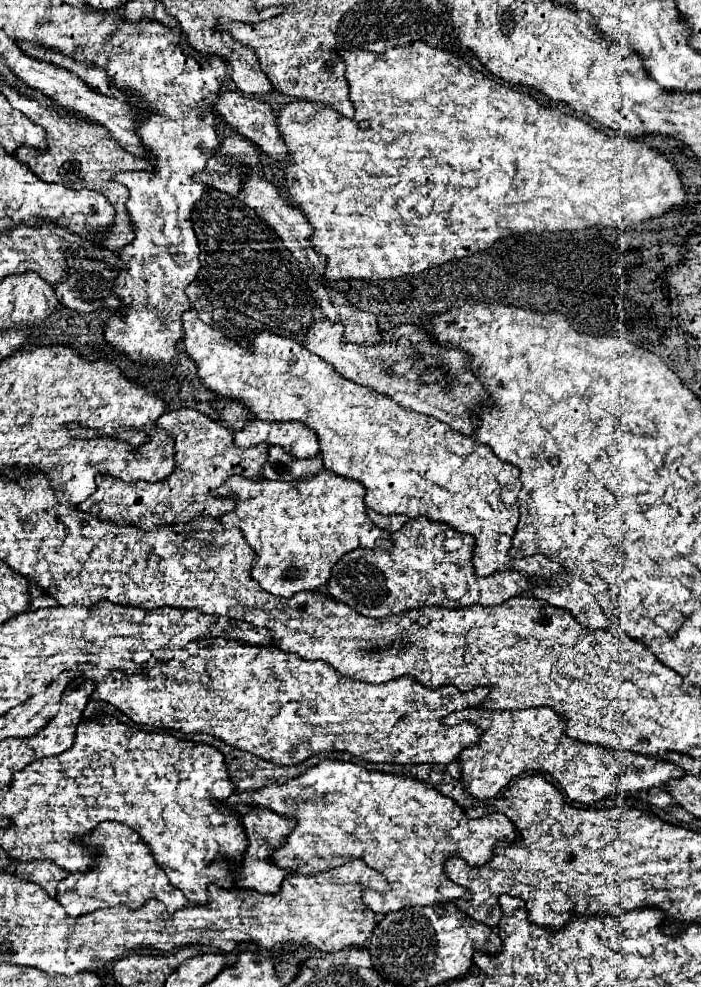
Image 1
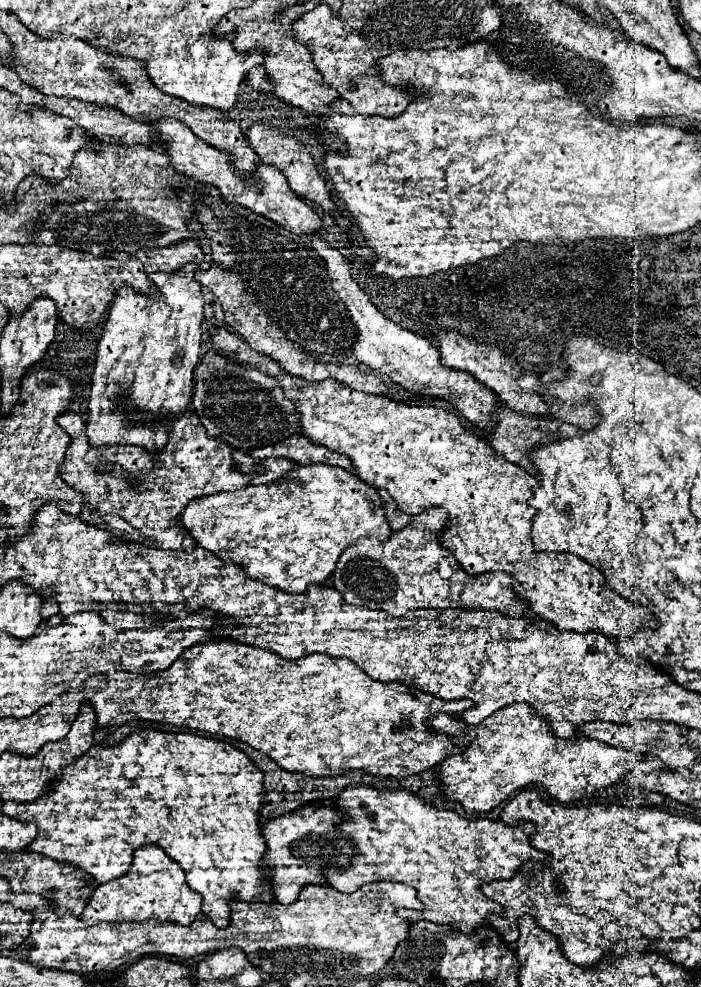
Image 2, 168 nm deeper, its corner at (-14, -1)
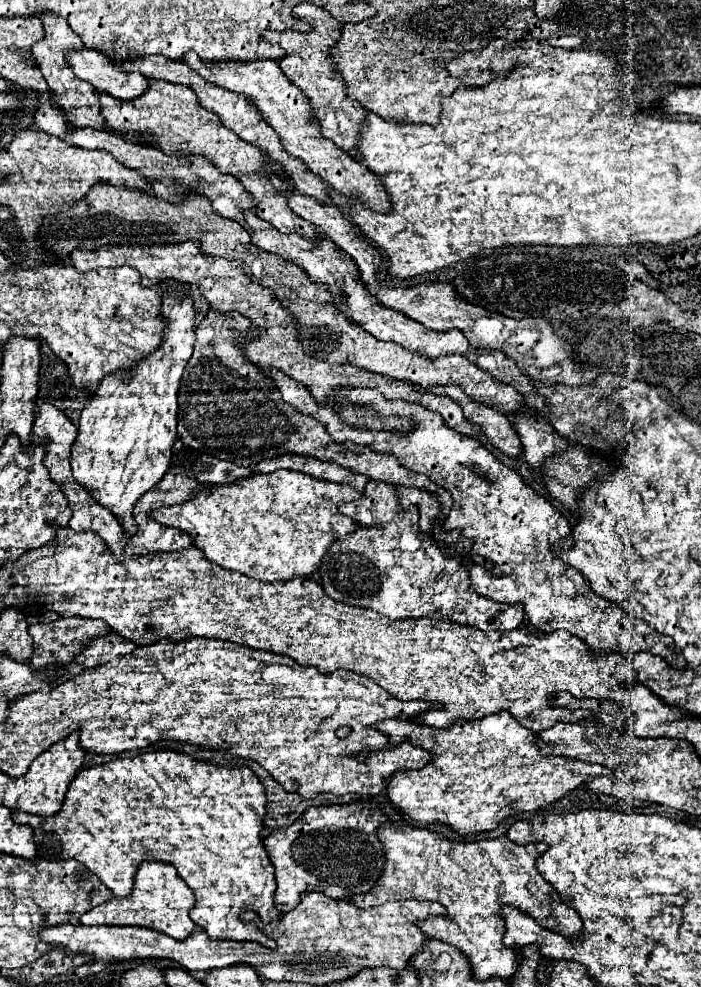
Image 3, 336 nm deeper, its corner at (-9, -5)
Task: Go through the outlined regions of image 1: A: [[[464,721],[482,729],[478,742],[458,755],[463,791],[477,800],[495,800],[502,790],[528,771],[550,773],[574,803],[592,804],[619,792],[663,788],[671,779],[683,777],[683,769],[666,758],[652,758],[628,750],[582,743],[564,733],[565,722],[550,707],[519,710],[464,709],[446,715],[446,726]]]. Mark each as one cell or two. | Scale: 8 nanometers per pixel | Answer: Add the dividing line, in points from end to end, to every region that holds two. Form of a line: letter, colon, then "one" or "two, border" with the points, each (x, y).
A: one

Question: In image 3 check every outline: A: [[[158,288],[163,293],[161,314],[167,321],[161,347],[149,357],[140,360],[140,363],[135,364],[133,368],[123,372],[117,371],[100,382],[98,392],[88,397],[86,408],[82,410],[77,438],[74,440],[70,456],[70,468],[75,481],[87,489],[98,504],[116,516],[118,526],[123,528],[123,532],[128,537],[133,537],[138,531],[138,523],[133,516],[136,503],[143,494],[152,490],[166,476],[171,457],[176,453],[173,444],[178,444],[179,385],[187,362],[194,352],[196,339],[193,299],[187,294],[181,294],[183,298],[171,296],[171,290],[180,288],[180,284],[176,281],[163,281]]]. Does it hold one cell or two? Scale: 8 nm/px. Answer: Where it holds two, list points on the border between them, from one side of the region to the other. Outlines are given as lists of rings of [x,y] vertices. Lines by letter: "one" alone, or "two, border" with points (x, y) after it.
A: one

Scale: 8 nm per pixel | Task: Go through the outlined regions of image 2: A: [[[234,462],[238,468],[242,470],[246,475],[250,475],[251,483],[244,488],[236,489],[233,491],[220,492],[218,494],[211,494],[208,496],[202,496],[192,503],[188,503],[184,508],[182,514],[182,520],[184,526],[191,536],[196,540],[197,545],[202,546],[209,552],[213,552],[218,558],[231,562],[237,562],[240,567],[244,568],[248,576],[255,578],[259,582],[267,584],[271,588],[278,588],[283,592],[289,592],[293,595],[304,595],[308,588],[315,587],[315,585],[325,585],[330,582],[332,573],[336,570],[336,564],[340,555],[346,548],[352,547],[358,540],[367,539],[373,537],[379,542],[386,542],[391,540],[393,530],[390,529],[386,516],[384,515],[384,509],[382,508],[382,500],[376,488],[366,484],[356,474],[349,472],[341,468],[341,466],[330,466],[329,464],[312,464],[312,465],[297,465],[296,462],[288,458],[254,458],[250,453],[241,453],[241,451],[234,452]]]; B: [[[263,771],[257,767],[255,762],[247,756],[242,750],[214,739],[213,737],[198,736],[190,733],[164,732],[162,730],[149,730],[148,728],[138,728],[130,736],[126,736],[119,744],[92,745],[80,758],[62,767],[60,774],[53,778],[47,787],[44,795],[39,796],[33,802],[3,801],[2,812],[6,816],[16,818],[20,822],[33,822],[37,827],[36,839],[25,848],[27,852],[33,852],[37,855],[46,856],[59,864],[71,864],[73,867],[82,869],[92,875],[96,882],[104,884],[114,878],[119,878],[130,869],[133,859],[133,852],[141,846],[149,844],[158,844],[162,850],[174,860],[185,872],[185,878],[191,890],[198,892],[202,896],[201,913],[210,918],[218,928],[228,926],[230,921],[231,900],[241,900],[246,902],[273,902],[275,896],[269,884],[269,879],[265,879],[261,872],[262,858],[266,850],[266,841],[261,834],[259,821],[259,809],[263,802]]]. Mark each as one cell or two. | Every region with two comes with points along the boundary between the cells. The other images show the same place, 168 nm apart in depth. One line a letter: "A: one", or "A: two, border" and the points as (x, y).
A: two, border (296, 465), (282, 477), (273, 481), (259, 484), (251, 483)
B: one

